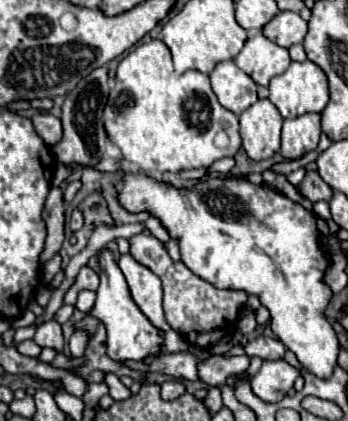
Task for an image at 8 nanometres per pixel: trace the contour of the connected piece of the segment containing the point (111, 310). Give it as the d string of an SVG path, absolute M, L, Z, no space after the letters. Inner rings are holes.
M102 250L98 254L98 264L100 264L100 286L96 290L96 302L94 302L94 308L90 310L90 316L98 318L108 332L106 354L116 362L124 362L124 360L140 362L148 354L158 356L160 354L158 346L162 344L162 338L158 336L158 330L152 326L152 322L142 314L142 310L138 310L136 302L130 298L126 278L118 268L114 254L110 250Z

